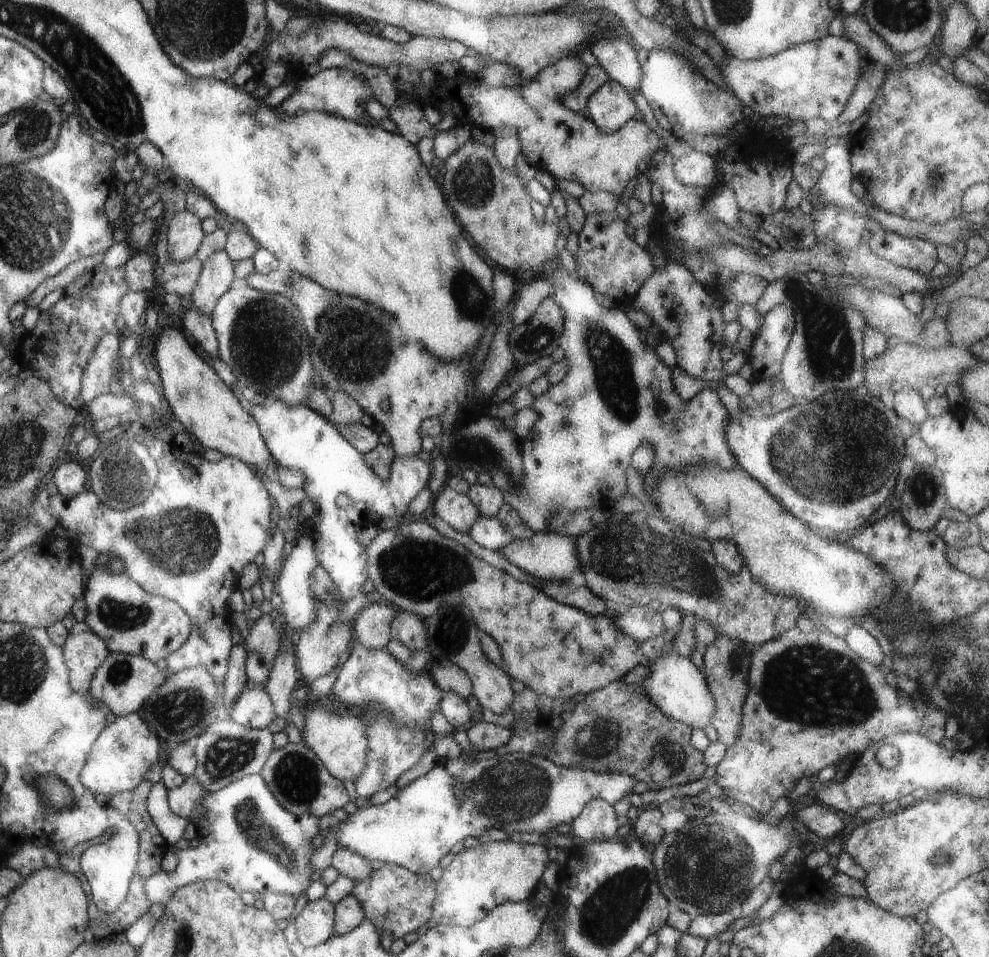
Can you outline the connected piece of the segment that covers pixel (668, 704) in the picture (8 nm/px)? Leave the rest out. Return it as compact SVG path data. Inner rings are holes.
M674 651L661 652L647 666L649 675L640 685L648 699L664 714L673 720L690 726L693 731L703 729L715 712L712 694L705 682L704 674L697 670L688 657L679 656Z

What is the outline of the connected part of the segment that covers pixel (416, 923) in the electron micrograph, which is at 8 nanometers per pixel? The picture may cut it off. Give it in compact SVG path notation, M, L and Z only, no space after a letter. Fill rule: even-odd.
M385 863L374 870L369 878L357 881L350 892L361 905L364 919L372 922L383 936L392 936L393 940L403 938L407 932L419 929L428 922L431 905L435 898L436 882L429 875L411 872L396 864Z

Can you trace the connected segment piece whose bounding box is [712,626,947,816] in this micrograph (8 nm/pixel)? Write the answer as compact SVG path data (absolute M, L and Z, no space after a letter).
M793 626L789 630L783 631L781 634L779 634L778 637L772 638L767 644L761 644L761 646L752 647L752 651L750 652L750 663L748 664L749 670L748 670L748 682L749 682L749 688L748 692L745 698L745 701L743 702L742 708L741 708L741 721L740 721L740 730L739 730L739 736L737 736L737 740L731 744L731 746L727 747L727 750L725 752L724 758L717 764L717 772L715 772L715 776L712 778L714 780L714 784L717 785L717 787L721 788L723 793L727 796L728 801L737 801L739 803L742 803L743 806L748 805L751 809L755 810L757 815L763 816L766 815L766 813L770 810L770 808L773 806L774 802L781 797L788 798L789 793L794 788L794 786L801 780L801 778L809 778L809 776L813 776L813 774L817 774L821 768L825 768L825 766L829 766L829 764L833 764L835 760L839 760L839 758L843 758L845 754L851 754L851 752L855 752L855 754L859 755L862 751L865 751L873 742L877 742L879 738L883 738L883 736L887 736L887 734L895 734L895 732L911 732L916 734L923 734L925 738L929 738L931 742L939 742L941 738L943 738L943 726L945 726L945 714L941 712L941 710L935 710L935 708L929 708L929 706L925 706L923 702L913 702L911 698L905 698L905 696L897 696L897 692L893 690L893 688L889 688L887 684L885 684L885 676L879 672L879 668L875 668L875 666L871 666L869 662L865 662L865 660L861 660L859 656L855 656L849 648L847 648L847 644L841 640L841 638L835 638L833 634L829 634L829 632L821 632L819 628L813 628L813 630L799 630L797 627Z

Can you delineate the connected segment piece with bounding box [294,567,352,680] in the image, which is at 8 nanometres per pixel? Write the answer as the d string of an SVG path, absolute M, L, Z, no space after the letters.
M315 567L308 576L310 591L314 595L315 616L311 622L301 629L299 638L294 644L296 658L296 671L299 680L315 680L319 676L328 674L339 662L339 654L350 649L349 630L351 622L345 624L336 623L338 610L341 606L334 605L334 584L325 570Z

